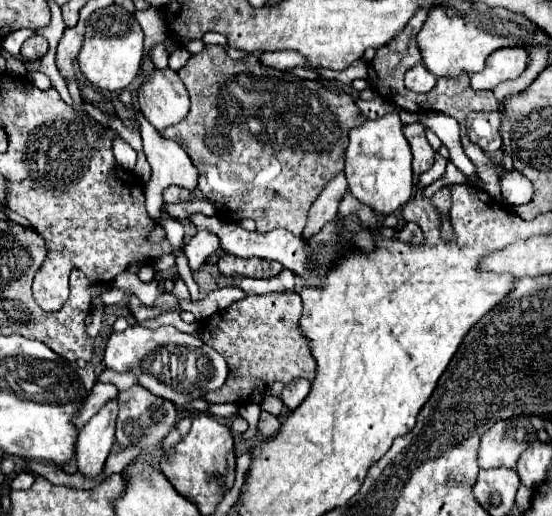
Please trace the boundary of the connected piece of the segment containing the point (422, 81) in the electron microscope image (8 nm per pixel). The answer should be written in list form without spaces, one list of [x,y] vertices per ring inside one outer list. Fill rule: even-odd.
[[[424,63],[414,65],[406,73],[406,87],[414,93],[428,93],[436,85],[436,81],[438,81],[438,77],[434,73],[430,73],[430,69]]]

